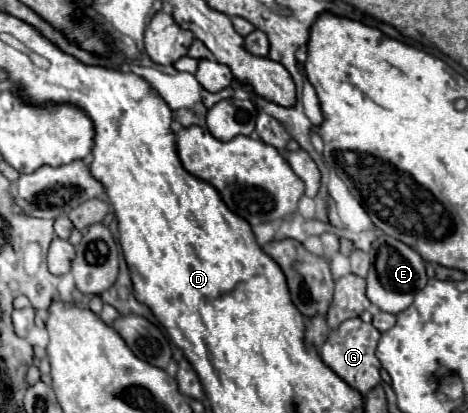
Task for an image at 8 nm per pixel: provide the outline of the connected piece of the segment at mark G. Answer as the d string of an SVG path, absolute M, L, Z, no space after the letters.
M348 319L336 331L330 331L328 341L318 349L320 359L344 379L352 389L366 395L380 383L380 361L376 359L374 351L380 341L380 331L372 323L364 323L362 319Z

